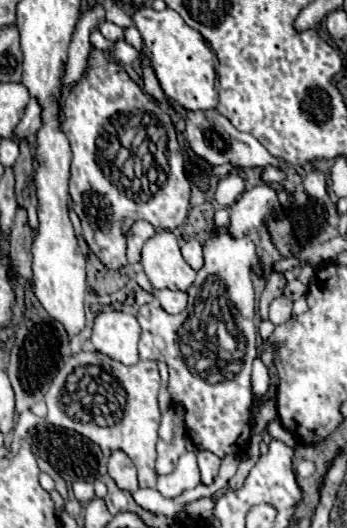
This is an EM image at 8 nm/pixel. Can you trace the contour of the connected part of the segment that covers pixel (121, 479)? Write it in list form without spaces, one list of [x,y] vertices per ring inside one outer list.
[[[115,450],[111,452],[109,460],[107,460],[107,468],[109,468],[109,476],[117,482],[117,486],[121,490],[127,490],[127,492],[135,492],[139,486],[137,486],[137,472],[135,472],[135,466],[131,462],[131,458],[121,452],[121,450]]]

